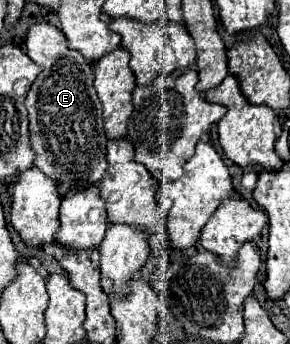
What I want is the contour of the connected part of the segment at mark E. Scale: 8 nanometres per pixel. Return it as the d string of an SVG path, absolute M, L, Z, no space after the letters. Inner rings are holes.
M36 21L28 29L24 45L26 45L28 57L42 69L26 95L26 109L30 117L30 145L32 145L32 151L36 153L34 165L44 175L60 181L60 187L58 187L60 195L64 195L64 191L72 187L82 185L74 181L92 181L98 185L108 163L106 163L106 135L102 129L102 103L94 89L94 73L90 63L84 59L84 55L80 55L78 51L72 51L66 43L64 33L58 27L50 25L48 21Z

